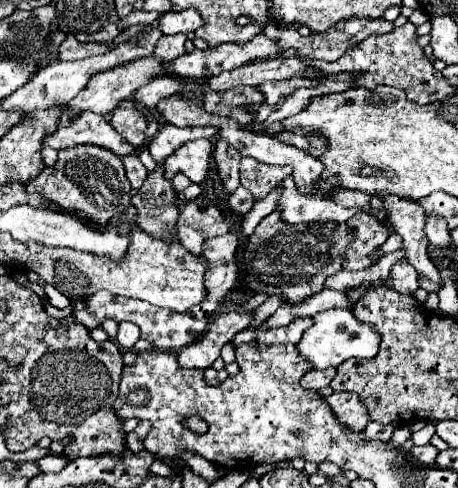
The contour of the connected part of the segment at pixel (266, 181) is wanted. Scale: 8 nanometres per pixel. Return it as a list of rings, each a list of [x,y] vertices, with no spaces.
[[[250,158],[240,162],[240,182],[254,196],[254,202],[260,202],[288,174],[292,174],[292,168],[286,166],[270,166]]]

